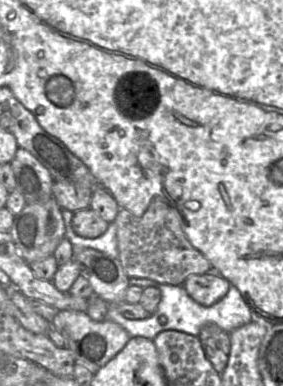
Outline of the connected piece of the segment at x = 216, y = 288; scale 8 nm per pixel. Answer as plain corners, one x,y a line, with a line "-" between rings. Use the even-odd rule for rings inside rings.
214,271
190,275
183,283
188,295
202,306
218,302
228,293
230,286
228,280

